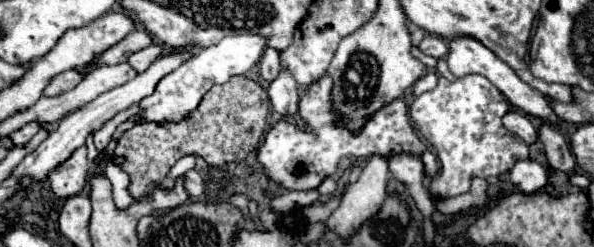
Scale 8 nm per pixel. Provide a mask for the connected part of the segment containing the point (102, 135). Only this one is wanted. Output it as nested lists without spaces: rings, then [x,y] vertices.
[[[131,105],[131,107],[125,109],[123,113],[115,115],[115,119],[109,120],[95,135],[93,135],[93,143],[95,143],[95,147],[97,147],[99,153],[105,151],[105,147],[109,145],[109,141],[111,141],[113,133],[118,125],[123,123],[123,121],[127,121],[133,113],[141,113],[141,109],[139,109],[137,105]]]

